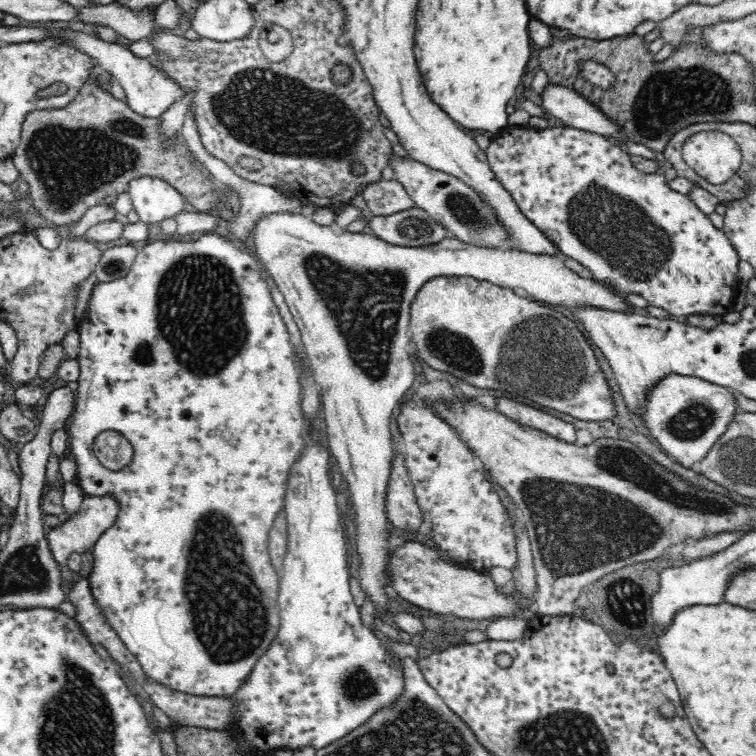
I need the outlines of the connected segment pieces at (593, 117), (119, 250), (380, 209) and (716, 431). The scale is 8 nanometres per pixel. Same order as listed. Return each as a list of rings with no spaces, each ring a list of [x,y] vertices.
[[[548,83],[539,94],[542,100],[541,106],[552,114],[554,118],[562,120],[568,127],[574,127],[591,133],[613,134],[621,138],[629,148],[629,153],[650,160],[655,158],[656,151],[650,150],[641,144],[634,144],[623,136],[623,132],[617,127],[618,124],[611,122],[608,115],[603,114],[593,104],[579,95],[570,87]]]
[[[132,244],[112,246],[104,250],[100,261],[94,268],[99,282],[112,282],[118,278],[125,278],[134,264],[137,249]]]
[[[381,179],[367,185],[363,190],[363,199],[374,217],[388,217],[415,206],[404,187],[396,180]]]
[[[670,374],[650,390],[644,424],[670,458],[684,468],[700,462],[713,444],[728,430],[740,411],[736,395],[728,387],[718,386],[694,375]]]

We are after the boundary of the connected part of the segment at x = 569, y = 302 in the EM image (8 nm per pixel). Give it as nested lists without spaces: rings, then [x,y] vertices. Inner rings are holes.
[[[274,211],[272,214],[264,214],[262,218],[256,219],[256,226],[254,230],[250,232],[250,241],[252,241],[252,249],[256,253],[257,260],[263,267],[268,275],[272,278],[272,283],[276,286],[276,289],[282,293],[285,303],[288,305],[289,311],[293,316],[294,322],[298,325],[301,341],[304,344],[304,351],[307,358],[310,361],[310,372],[314,375],[314,380],[319,386],[319,392],[321,393],[321,407],[322,407],[322,424],[324,436],[326,439],[326,445],[329,452],[332,452],[338,460],[338,464],[342,471],[342,477],[348,482],[350,488],[350,499],[354,501],[354,509],[356,509],[356,530],[357,530],[357,545],[360,554],[360,560],[362,568],[358,576],[359,584],[362,589],[370,596],[373,596],[373,601],[376,606],[376,613],[382,619],[385,619],[384,612],[390,612],[386,610],[386,593],[384,588],[387,586],[387,574],[385,571],[387,563],[387,555],[389,553],[388,545],[386,545],[386,536],[390,533],[387,524],[390,523],[385,512],[385,495],[388,490],[388,477],[390,474],[391,462],[394,456],[394,448],[392,448],[392,440],[390,439],[390,418],[396,415],[397,410],[400,408],[398,400],[402,398],[402,394],[410,388],[414,381],[416,370],[414,368],[413,357],[408,354],[408,345],[410,344],[411,336],[409,334],[410,326],[410,312],[411,304],[416,294],[420,291],[429,281],[432,281],[437,277],[471,277],[480,281],[487,281],[491,284],[502,286],[503,288],[510,288],[516,291],[523,297],[526,296],[534,301],[542,301],[544,304],[554,306],[564,306],[571,311],[584,310],[584,308],[595,308],[596,310],[607,310],[608,312],[619,312],[620,314],[632,314],[634,309],[631,308],[626,300],[625,295],[613,291],[605,284],[602,284],[594,279],[588,280],[588,278],[582,278],[578,274],[572,271],[570,268],[564,265],[563,260],[558,258],[548,257],[547,255],[527,254],[518,250],[509,250],[508,248],[483,248],[482,246],[475,246],[474,244],[467,244],[466,242],[460,242],[456,238],[450,238],[442,240],[442,242],[429,246],[422,247],[410,247],[410,246],[395,246],[388,242],[382,241],[381,238],[374,236],[373,234],[364,234],[364,232],[334,232],[331,226],[323,226],[314,222],[310,216],[288,211]]]

